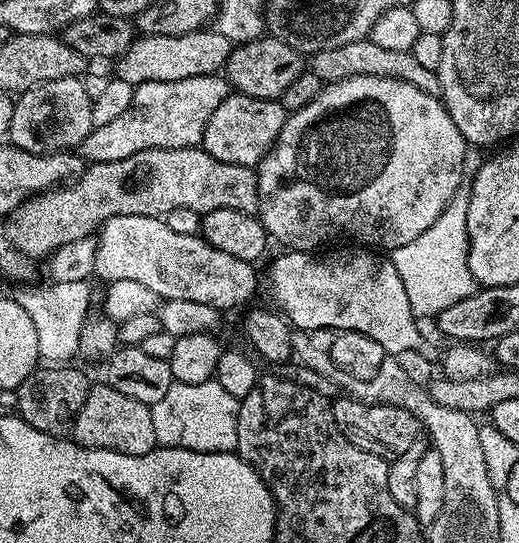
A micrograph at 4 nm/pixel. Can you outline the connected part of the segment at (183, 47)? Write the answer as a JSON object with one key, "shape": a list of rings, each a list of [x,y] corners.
{"shape":[[[213,26],[202,28],[192,34],[175,36],[139,35],[130,43],[130,49],[116,61],[117,79],[132,85],[144,82],[180,82],[180,78],[212,76],[225,69],[231,50],[236,45]]]}

